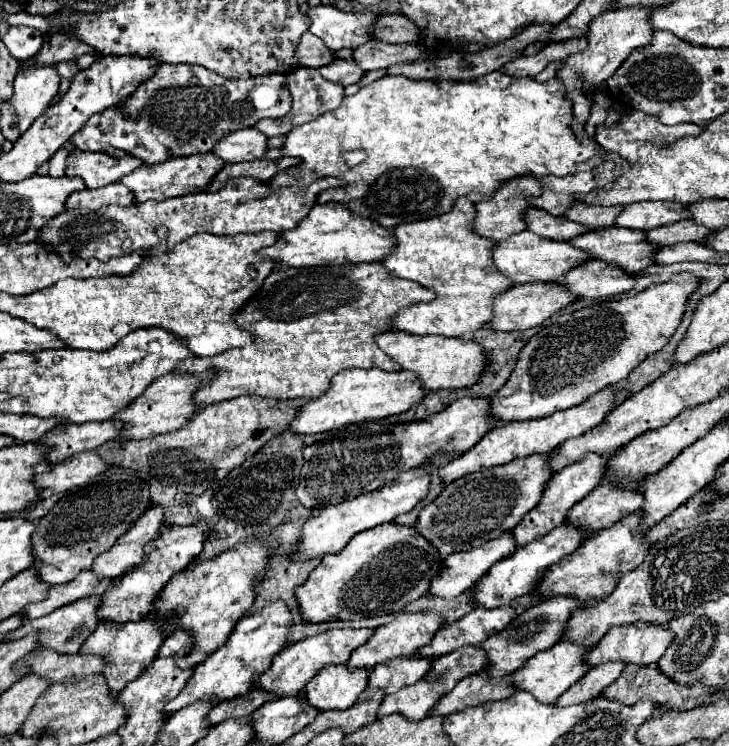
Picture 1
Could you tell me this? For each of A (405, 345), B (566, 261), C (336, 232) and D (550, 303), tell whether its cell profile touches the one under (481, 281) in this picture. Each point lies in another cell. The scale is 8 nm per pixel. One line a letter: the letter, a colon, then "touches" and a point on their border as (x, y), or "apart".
A: touches (424, 334)
B: touches (497, 268)
C: touches (392, 247)
D: touches (492, 303)

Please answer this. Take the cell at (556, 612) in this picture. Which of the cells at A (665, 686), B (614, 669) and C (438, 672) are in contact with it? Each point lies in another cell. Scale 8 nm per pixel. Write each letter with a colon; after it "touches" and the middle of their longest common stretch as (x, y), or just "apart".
A: apart
B: apart
C: touches (487, 655)

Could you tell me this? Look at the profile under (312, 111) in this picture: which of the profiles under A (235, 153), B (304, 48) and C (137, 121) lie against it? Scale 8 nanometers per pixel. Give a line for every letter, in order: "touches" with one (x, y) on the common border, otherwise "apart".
A: touches (260, 132)
B: touches (308, 67)
C: touches (289, 108)

